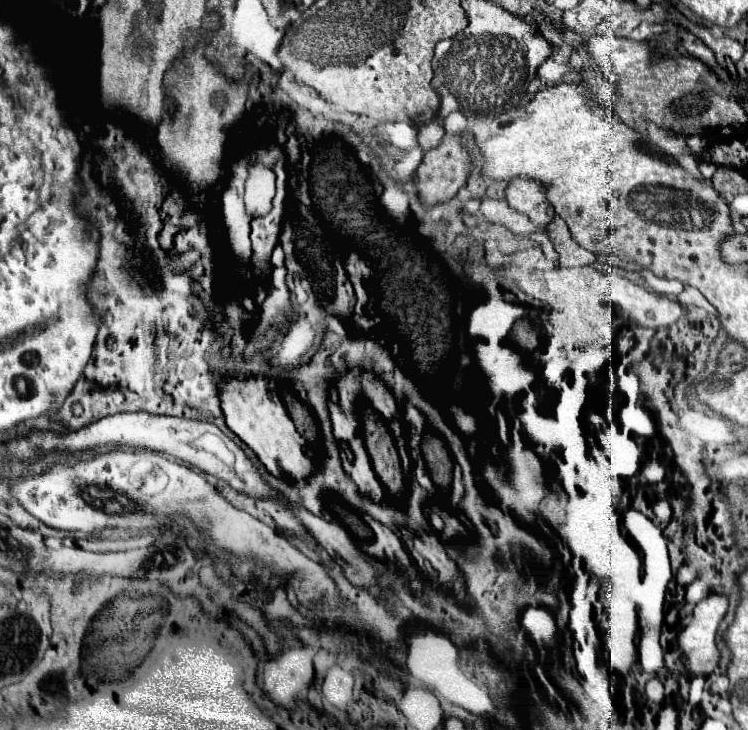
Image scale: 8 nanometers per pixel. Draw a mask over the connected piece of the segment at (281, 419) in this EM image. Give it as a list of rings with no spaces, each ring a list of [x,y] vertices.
[[[250,379],[250,381],[220,381],[220,401],[222,401],[222,413],[226,417],[226,425],[232,433],[236,433],[262,461],[262,465],[268,469],[270,475],[276,479],[288,479],[294,483],[304,483],[308,481],[314,473],[316,467],[308,459],[304,451],[304,439],[296,431],[286,403],[280,399],[278,389],[274,383],[266,379]]]

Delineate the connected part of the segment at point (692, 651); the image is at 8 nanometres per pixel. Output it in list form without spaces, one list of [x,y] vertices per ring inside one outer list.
[[[708,595],[706,599],[702,599],[702,601],[696,605],[690,623],[688,623],[684,629],[680,629],[680,633],[678,633],[678,637],[676,637],[676,649],[680,651],[680,655],[684,655],[684,673],[686,673],[688,679],[710,675],[710,673],[714,671],[714,667],[718,665],[718,657],[720,657],[720,655],[716,653],[714,637],[716,637],[718,623],[722,621],[722,617],[724,617],[724,613],[726,613],[726,607],[728,607],[726,597]]]

